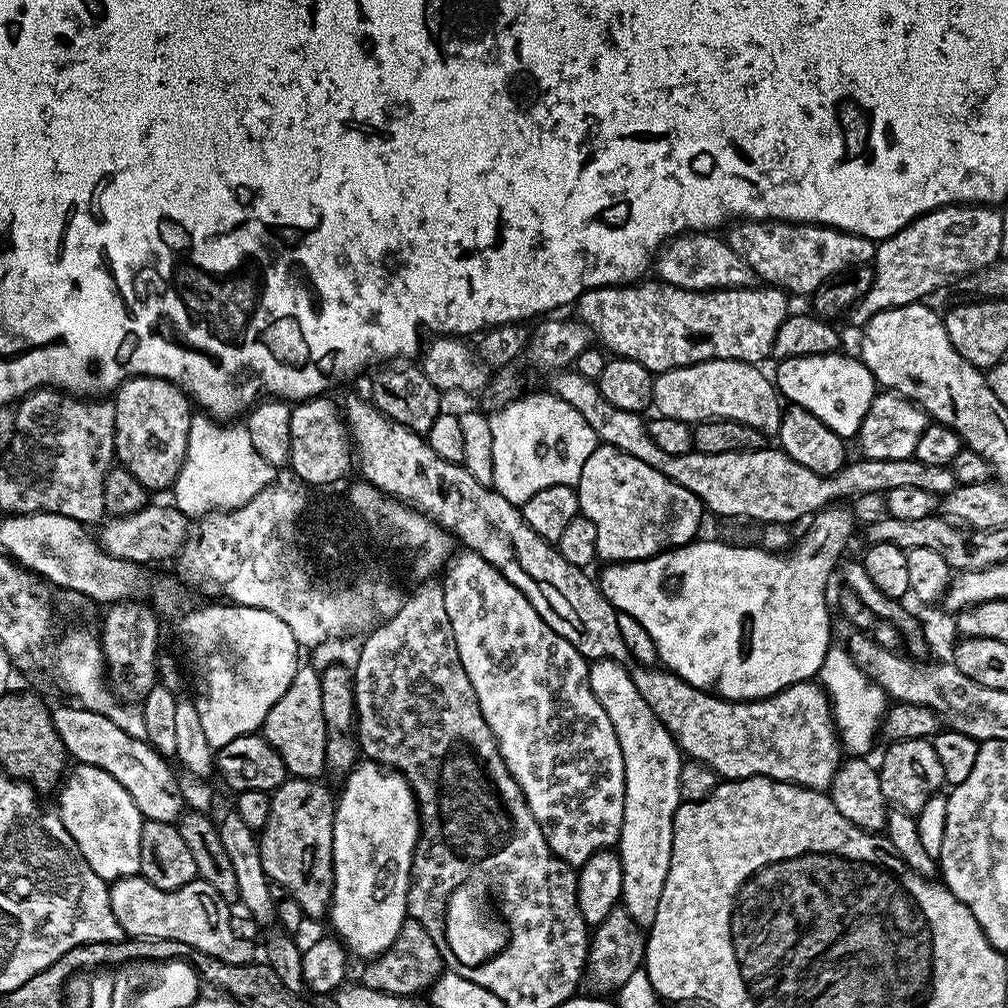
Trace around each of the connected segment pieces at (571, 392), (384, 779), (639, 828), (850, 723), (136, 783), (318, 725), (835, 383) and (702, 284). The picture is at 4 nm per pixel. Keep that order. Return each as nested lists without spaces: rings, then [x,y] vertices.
[[[560,370],[551,377],[551,391],[560,397],[590,422],[597,441],[609,444],[620,452],[638,458],[638,462],[646,462],[646,466],[654,466],[666,478],[678,482],[678,486],[686,486],[690,494],[694,494],[709,513],[716,516],[745,516],[748,520],[760,520],[761,525],[783,524],[792,526],[795,520],[812,518],[817,512],[837,502],[848,502],[867,492],[886,494],[898,486],[914,486],[918,490],[931,492],[933,496],[942,498],[957,488],[956,479],[951,467],[926,466],[926,462],[911,460],[865,460],[845,463],[830,476],[814,474],[814,470],[806,470],[799,462],[794,462],[779,446],[752,448],[748,452],[727,452],[726,454],[702,454],[690,451],[686,454],[666,454],[666,450],[658,450],[654,446],[654,438],[650,438],[645,417],[638,412],[618,410],[618,406],[610,406],[606,398],[602,398],[597,381],[582,378],[575,370]]]
[[[360,762],[357,763],[356,767],[353,768],[347,776],[343,777],[342,784],[344,784],[344,789],[341,790],[340,796],[338,792],[338,799],[336,800],[336,817],[334,818],[334,850],[332,851],[332,853],[334,854],[334,894],[332,895],[330,921],[332,920],[333,930],[337,932],[333,933],[335,933],[337,937],[343,938],[346,944],[348,942],[349,946],[352,947],[358,955],[364,956],[363,958],[375,958],[379,956],[381,952],[386,951],[387,948],[392,945],[392,943],[394,942],[394,938],[398,934],[398,930],[402,927],[406,917],[408,916],[408,887],[410,886],[410,882],[412,881],[412,859],[414,858],[414,854],[416,853],[416,843],[420,840],[420,814],[416,806],[416,796],[414,795],[414,793],[412,793],[412,787],[410,787],[408,785],[408,781],[405,780],[404,777],[395,770],[389,770],[379,764],[374,764],[371,762]]]
[[[597,660],[589,667],[588,681],[590,690],[594,690],[594,698],[598,698],[598,706],[606,710],[606,718],[610,718],[610,726],[614,726],[614,734],[618,734],[618,746],[622,746],[622,762],[624,763],[624,821],[618,845],[618,855],[622,862],[622,890],[620,899],[625,912],[630,914],[633,922],[642,930],[652,927],[654,914],[658,914],[658,902],[662,898],[662,886],[666,886],[666,874],[670,874],[670,854],[674,842],[674,814],[680,807],[680,791],[678,790],[678,774],[682,763],[682,753],[676,739],[666,730],[666,726],[646,706],[646,698],[638,694],[638,686],[634,686],[631,671],[619,660]]]
[[[833,646],[828,649],[826,658],[822,662],[818,673],[818,680],[824,691],[828,693],[828,702],[832,706],[832,719],[843,751],[856,758],[867,757],[869,755],[868,751],[872,748],[872,743],[875,742],[876,736],[878,740],[878,733],[882,728],[882,721],[886,711],[886,697],[883,690],[873,680],[870,680],[868,675],[852,661],[852,653],[844,646],[840,646],[840,648],[839,646]]]
[[[72,704],[52,712],[52,721],[69,757],[76,764],[89,764],[98,766],[98,770],[106,770],[110,778],[114,778],[127,790],[130,798],[134,798],[134,806],[138,806],[145,820],[176,824],[186,811],[177,769],[172,769],[168,765],[171,763],[147,740],[126,734],[126,730],[114,726],[114,722],[102,714]]]
[[[301,666],[294,674],[294,682],[286,686],[286,694],[274,702],[266,714],[262,735],[282,754],[289,777],[298,780],[320,780],[326,772],[326,738],[328,731],[322,718],[322,686],[320,672],[312,666]]]
[[[839,351],[827,352],[821,356],[803,356],[779,361],[775,366],[774,383],[777,392],[788,404],[802,406],[810,410],[834,434],[845,438],[855,437],[872,405],[878,385],[864,365],[863,360],[852,356],[840,356]]]
[[[698,232],[695,234],[681,234],[669,239],[656,254],[654,272],[666,284],[673,284],[691,292],[717,292],[720,288],[750,288],[757,283],[758,277],[750,266],[734,250],[730,250],[727,239],[716,237],[716,234]]]

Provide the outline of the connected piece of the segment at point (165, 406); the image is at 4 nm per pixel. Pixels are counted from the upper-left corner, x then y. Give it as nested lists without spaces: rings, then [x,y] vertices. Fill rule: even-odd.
[[[134,376],[124,381],[114,393],[116,405],[116,455],[119,467],[125,468],[142,486],[171,489],[186,458],[193,405],[183,390],[158,376]]]

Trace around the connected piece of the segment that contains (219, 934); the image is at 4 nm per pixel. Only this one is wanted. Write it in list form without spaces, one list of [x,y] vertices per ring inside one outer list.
[[[137,874],[111,881],[108,893],[110,894],[112,913],[114,918],[118,918],[125,937],[182,942],[197,953],[212,956],[227,964],[246,964],[253,959],[251,942],[243,940],[236,933],[235,926],[232,925],[232,916],[228,913],[229,901],[220,897],[218,890],[214,890],[214,886],[210,886],[205,880],[199,878],[191,880],[190,883],[178,890],[158,890],[158,886],[154,886],[149,880],[145,880],[143,876]]]

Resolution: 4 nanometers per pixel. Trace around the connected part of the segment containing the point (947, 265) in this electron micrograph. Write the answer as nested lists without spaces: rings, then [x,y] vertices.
[[[946,204],[943,208],[935,208],[932,212],[911,220],[898,234],[879,241],[872,268],[874,282],[870,290],[866,290],[866,294],[848,309],[846,320],[856,330],[863,329],[870,322],[870,318],[874,318],[874,314],[923,301],[928,298],[924,296],[930,295],[935,288],[950,283],[955,276],[967,278],[996,263],[1002,256],[1002,222],[1006,219],[1005,213],[1000,211],[999,207],[986,204]]]

